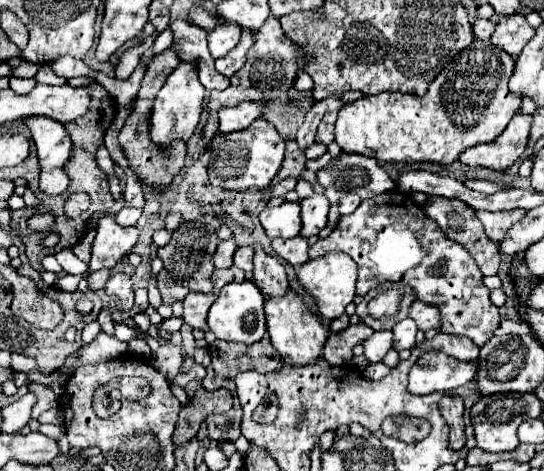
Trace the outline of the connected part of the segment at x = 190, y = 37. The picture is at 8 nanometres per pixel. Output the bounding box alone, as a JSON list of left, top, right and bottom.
[170,21,230,91]

